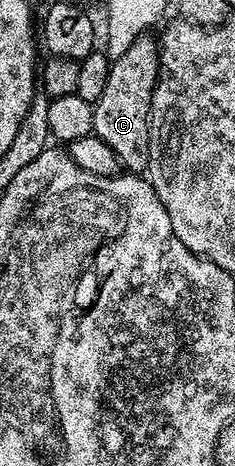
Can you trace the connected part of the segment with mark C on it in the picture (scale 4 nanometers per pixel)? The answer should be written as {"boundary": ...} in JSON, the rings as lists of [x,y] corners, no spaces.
{"boundary":[[[149,37],[135,40],[123,56],[112,59],[103,96],[93,103],[93,133],[111,148],[122,171],[136,175],[149,168],[149,109],[159,65],[158,39]]]}

